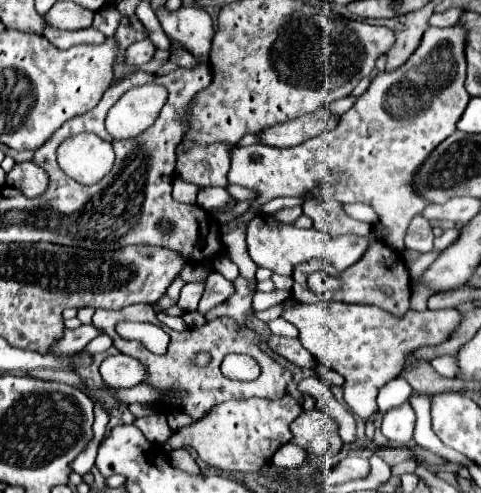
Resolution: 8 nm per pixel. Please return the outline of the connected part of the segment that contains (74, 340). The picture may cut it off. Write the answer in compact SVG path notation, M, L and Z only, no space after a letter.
M83 324L79 328L75 328L75 330L65 330L65 336L53 346L53 350L59 352L59 354L63 354L63 352L79 352L99 334L101 334L101 330L95 328L93 324Z

